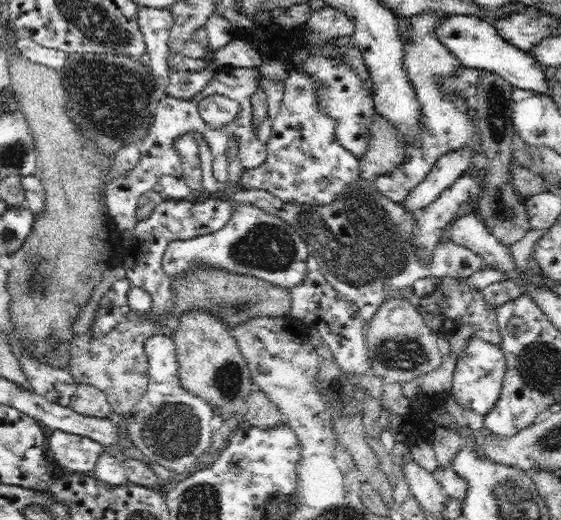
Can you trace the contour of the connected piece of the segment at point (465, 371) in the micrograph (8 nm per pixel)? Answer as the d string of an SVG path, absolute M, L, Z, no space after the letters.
M470 337L455 364L451 384L452 397L461 407L466 406L484 418L500 396L506 365L503 350L496 343L484 341L478 337Z

